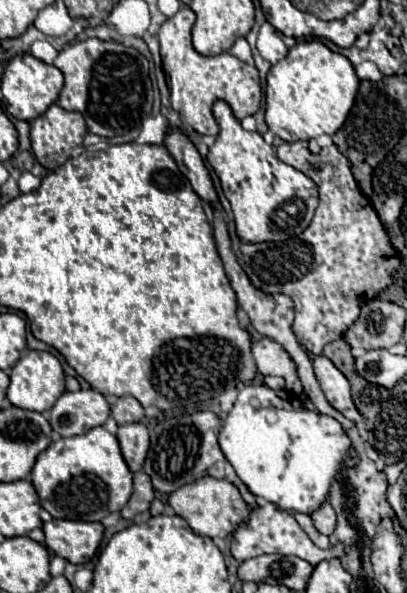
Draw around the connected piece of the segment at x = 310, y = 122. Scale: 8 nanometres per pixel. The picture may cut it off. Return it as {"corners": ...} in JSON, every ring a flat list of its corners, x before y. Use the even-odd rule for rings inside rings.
{"corners":[[304,41,296,43,290,53,272,65,268,71,268,85,266,85,266,125,268,129,284,141,308,141,320,135,334,135,348,117,348,111,354,103,358,93,360,79,354,73,354,65,342,55,330,51,322,41]]}

